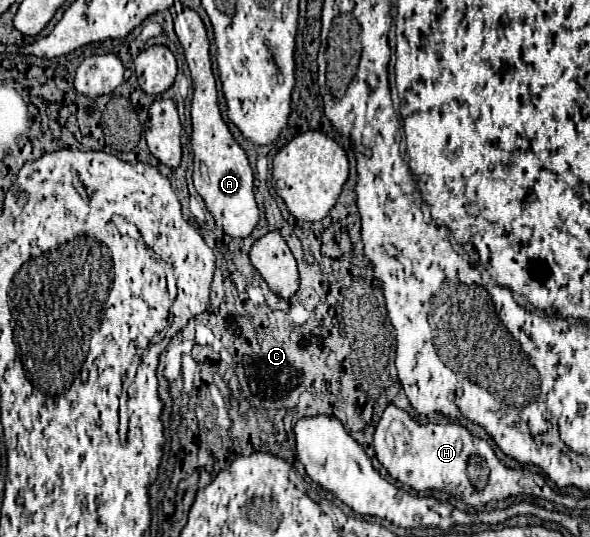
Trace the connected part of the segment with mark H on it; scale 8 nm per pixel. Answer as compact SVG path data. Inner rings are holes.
M387 405L377 421L373 433L373 447L379 463L389 471L389 475L415 491L447 491L465 503L477 507L493 499L507 499L511 495L535 495L555 499L555 491L547 485L541 475L533 475L529 469L509 469L493 453L491 445L475 435L471 435L459 423L417 423L407 411ZM469 467L469 477L467 477Z

